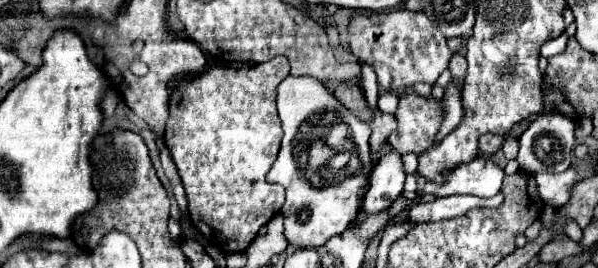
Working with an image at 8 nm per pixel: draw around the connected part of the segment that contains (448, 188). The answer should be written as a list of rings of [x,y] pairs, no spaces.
[[[477,156],[471,162],[459,164],[453,172],[445,172],[441,184],[427,182],[425,194],[451,196],[451,194],[473,194],[479,198],[489,198],[499,194],[505,172],[489,156]]]

